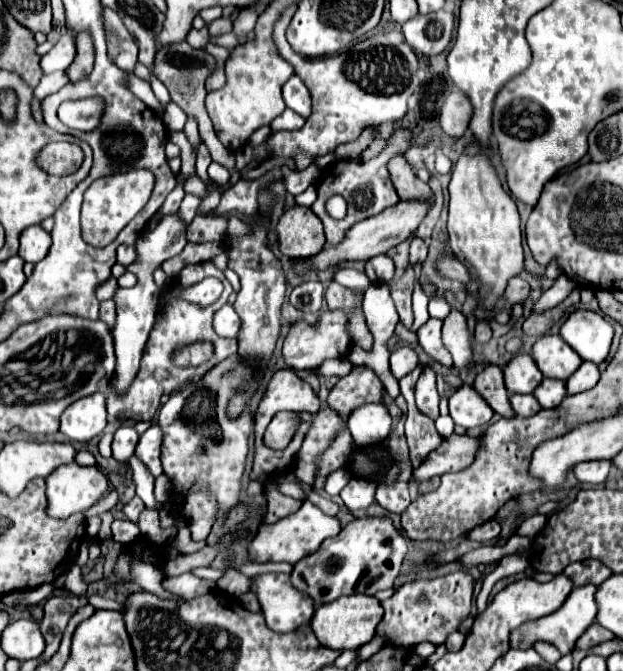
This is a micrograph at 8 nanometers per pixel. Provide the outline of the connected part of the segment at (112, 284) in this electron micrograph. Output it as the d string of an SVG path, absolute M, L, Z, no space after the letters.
M111 276L103 286L99 286L97 288L97 298L99 298L99 302L103 302L103 300L111 300L113 296L115 296L115 292L117 292L117 280Z

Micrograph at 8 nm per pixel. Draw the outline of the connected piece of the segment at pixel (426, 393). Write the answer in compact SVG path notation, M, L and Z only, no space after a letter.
M423 366L423 372L415 386L417 408L436 420L439 417L439 392L436 385L436 374L431 366Z

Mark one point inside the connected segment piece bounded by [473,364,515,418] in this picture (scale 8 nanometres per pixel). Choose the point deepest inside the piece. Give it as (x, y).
(488, 383)

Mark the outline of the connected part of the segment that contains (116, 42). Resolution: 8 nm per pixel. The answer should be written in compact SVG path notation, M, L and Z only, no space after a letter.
M103 6L103 28L107 36L107 50L111 62L125 72L133 72L137 62L137 44L133 36L127 32L117 12L105 6Z

